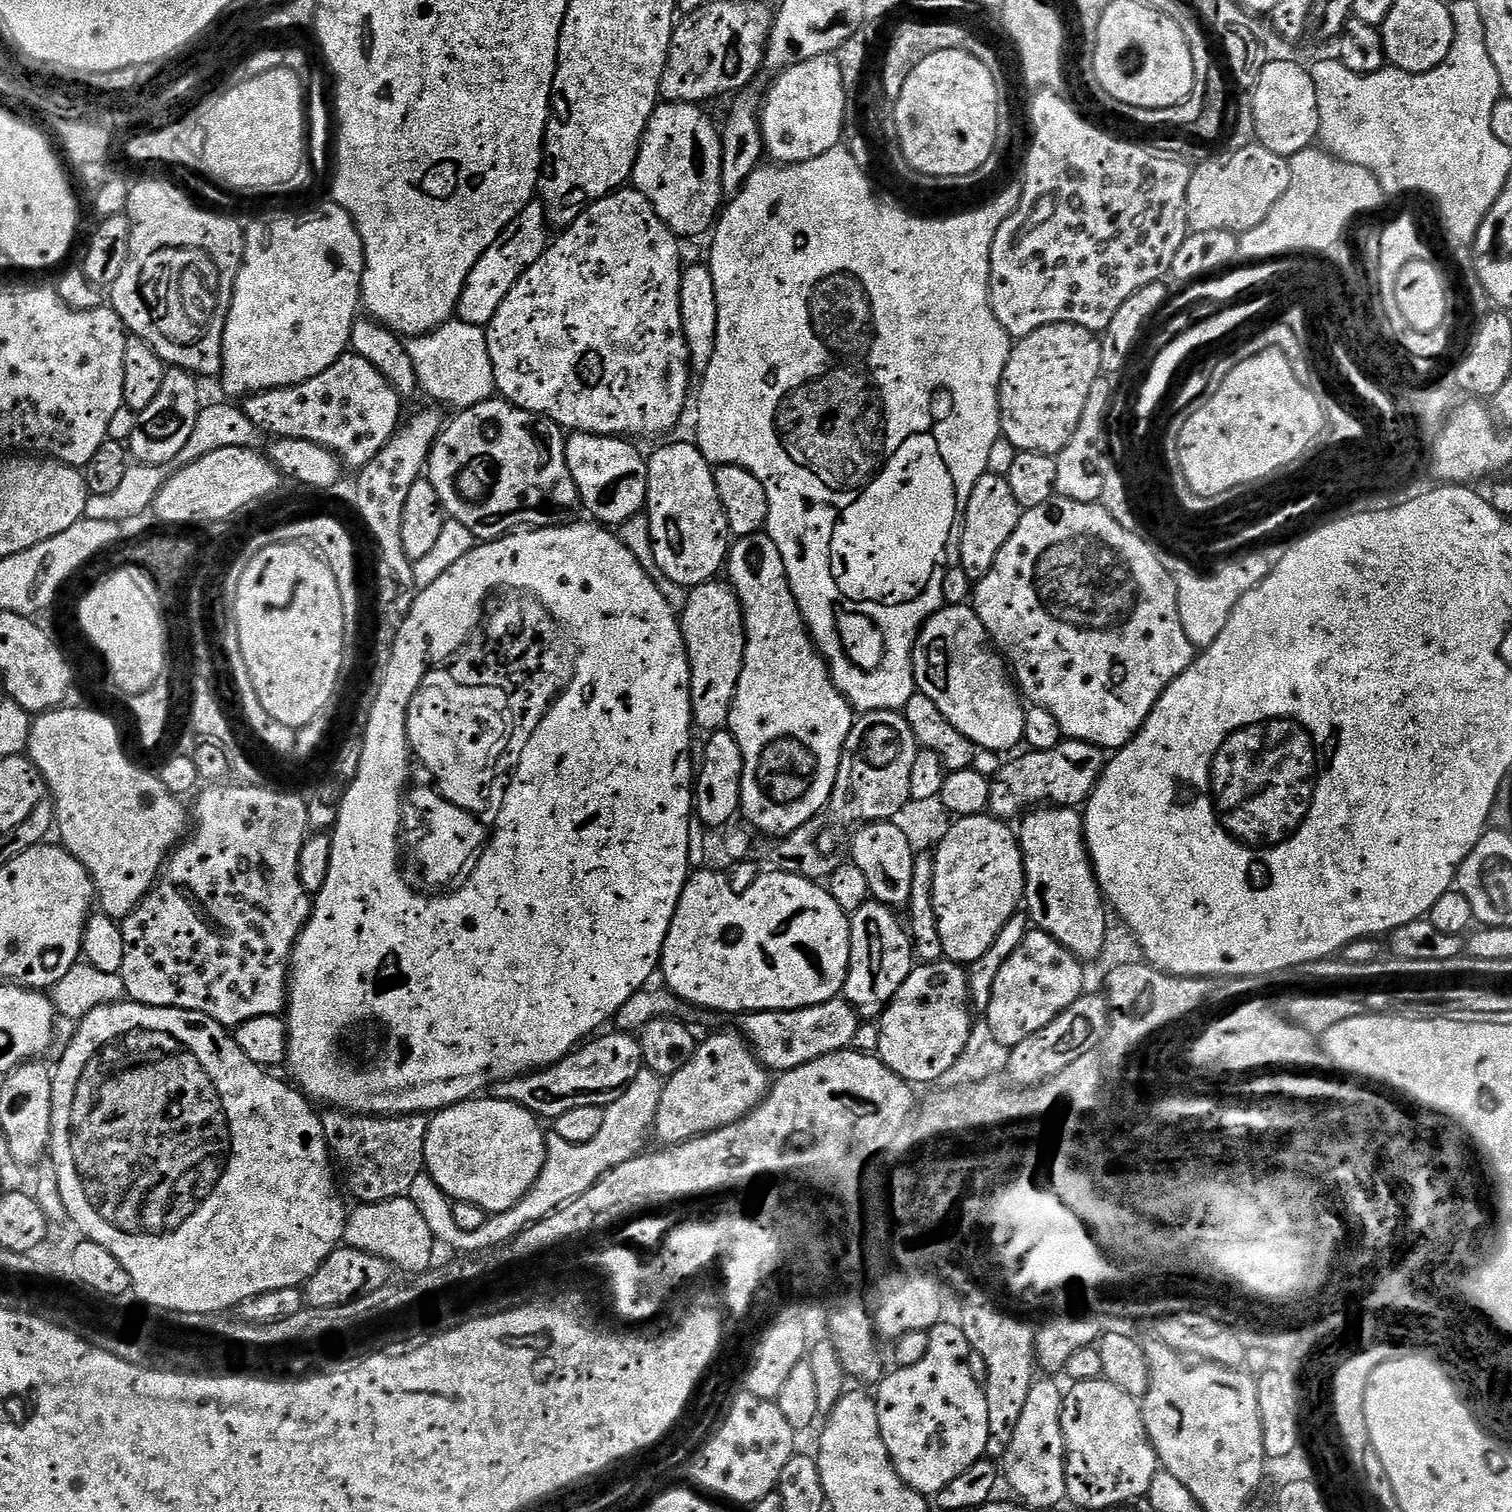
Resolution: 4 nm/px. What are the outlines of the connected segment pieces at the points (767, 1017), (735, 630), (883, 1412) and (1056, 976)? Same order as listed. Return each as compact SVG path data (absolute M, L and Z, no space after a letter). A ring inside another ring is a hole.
M843 998L789 1012L750 1012L743 1019L744 1039L752 1045L757 1060L772 1074L789 1072L806 1062L814 1062L814 1058L845 1051L855 1038L858 1025L852 1005Z
M719 579L709 580L707 584L691 589L686 606L678 616L692 671L692 719L697 729L705 728L708 734L723 729L728 723L746 650L744 611L740 599L731 583L720 583Z
M941 1322L928 1329L927 1333L930 1338L930 1350L926 1350L926 1355L914 1366L889 1371L884 1379L879 1381L878 1387L875 1389L877 1392L874 1392L874 1399L878 1410L878 1426L882 1430L882 1442L886 1442L886 1450L890 1454L894 1470L900 1475L902 1482L906 1482L906 1486L910 1486L915 1492L921 1492L925 1498L932 1498L935 1497L938 1490L950 1486L950 1482L954 1482L954 1478L958 1478L958 1474L962 1474L962 1470L967 1470L968 1467L974 1466L974 1462L985 1459L986 1442L990 1434L990 1410L986 1410L986 1394L981 1381L976 1380L974 1374L970 1374L970 1362L968 1359L973 1351L970 1342L966 1342L963 1327L959 1323L947 1324L947 1322Z
M1028 931L1022 938L1022 946L1006 958L1002 970L998 970L998 978L994 978L990 1023L997 1042L1012 1049L1048 1026L1068 1006L1073 1006L1075 1000L1086 992L1084 967L1073 952L1050 938L1050 934Z

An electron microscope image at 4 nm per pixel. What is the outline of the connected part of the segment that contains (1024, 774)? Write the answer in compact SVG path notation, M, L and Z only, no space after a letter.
M1067 738L1061 740L1058 746L1054 746L1054 750L1028 750L1025 753L1025 756L1010 761L996 777L991 777L988 808L991 815L998 820L1011 821L1011 816L1019 817L1027 813L1030 806L1044 806L1049 801L1062 808L1083 805L1096 789L1096 783L1100 781L1106 763L1105 753L1095 744Z

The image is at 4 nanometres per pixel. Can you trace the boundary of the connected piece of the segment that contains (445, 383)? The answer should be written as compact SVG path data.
M449 322L428 333L427 336L411 337L406 347L410 362L414 364L414 374L419 391L421 393L424 391L432 399L429 401L440 406L449 404L452 410L463 410L478 406L497 395L494 366L490 362L490 350L488 349L488 334L481 325Z

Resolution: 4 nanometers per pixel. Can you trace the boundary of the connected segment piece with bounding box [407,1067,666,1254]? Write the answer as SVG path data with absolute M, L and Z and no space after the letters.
M644 1067L638 1078L630 1082L622 1098L618 1098L618 1102L609 1104L604 1109L602 1130L598 1130L598 1135L590 1138L590 1142L566 1142L566 1138L558 1138L556 1131L549 1131L546 1136L548 1153L544 1156L544 1165L534 1186L530 1186L527 1194L510 1210L489 1215L482 1234L458 1230L454 1223L452 1200L440 1189L438 1182L434 1182L432 1176L422 1174L414 1178L414 1186L410 1186L407 1196L414 1202L414 1206L418 1206L422 1219L430 1226L430 1234L434 1234L434 1238L443 1247L445 1244L446 1247L453 1248L456 1251L453 1253L483 1254L504 1246L500 1244L511 1245L520 1232L585 1194L612 1168L634 1158L644 1148L644 1139L650 1136L656 1123L658 1102L662 1102L665 1083L665 1077Z

